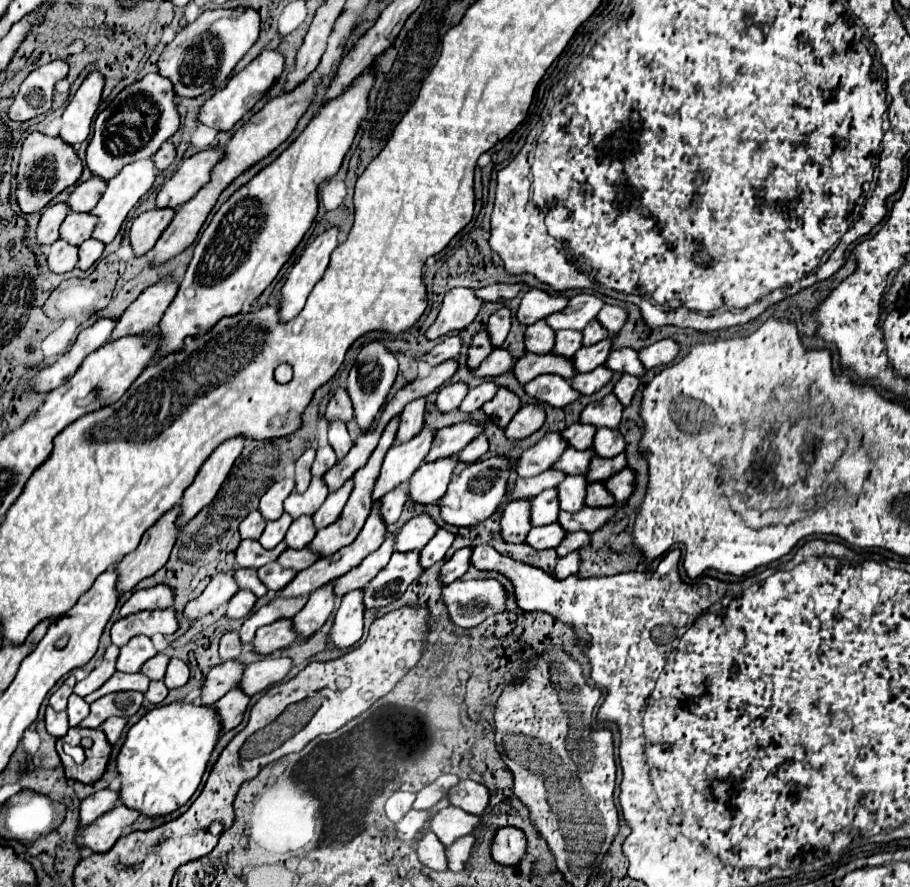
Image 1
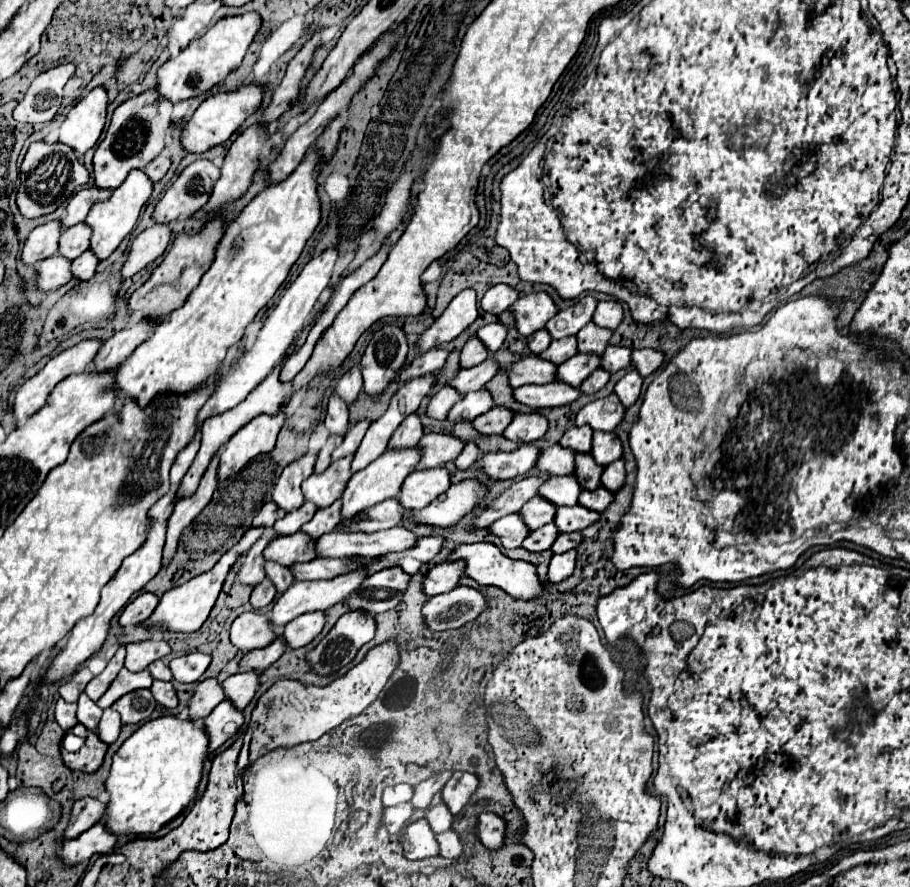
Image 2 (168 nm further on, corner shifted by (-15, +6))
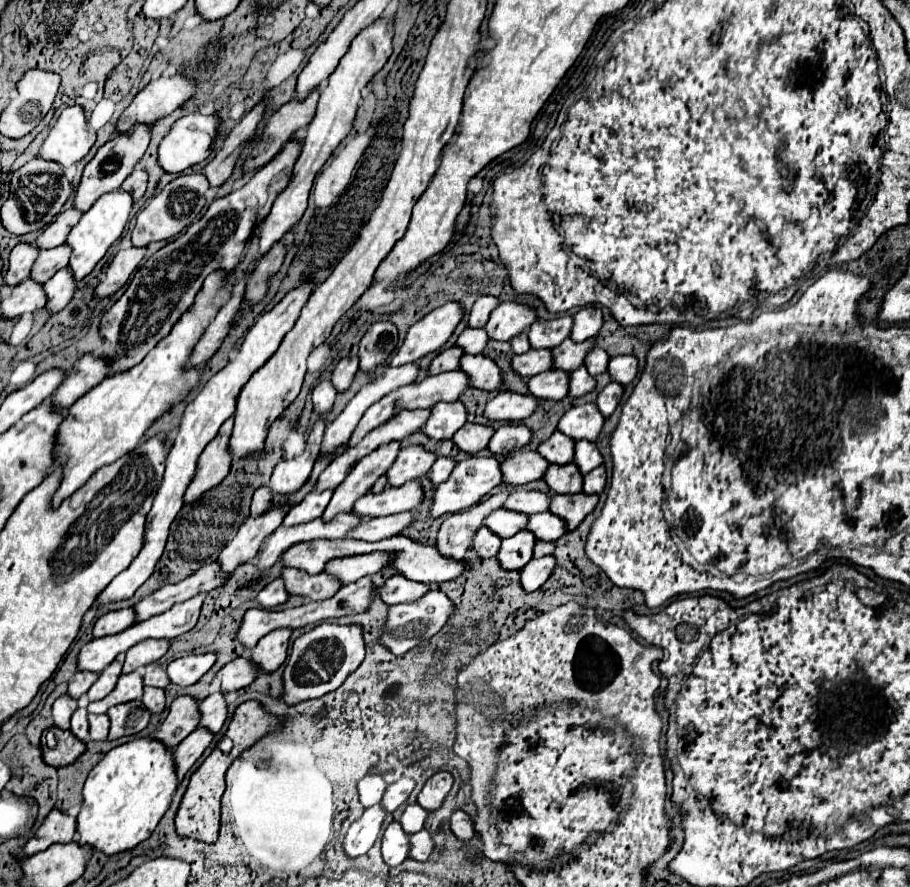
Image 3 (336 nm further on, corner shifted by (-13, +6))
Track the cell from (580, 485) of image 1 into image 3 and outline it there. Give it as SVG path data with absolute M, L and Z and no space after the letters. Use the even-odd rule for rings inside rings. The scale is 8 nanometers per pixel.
M511 491L509 499L505 501L505 509L521 511L521 513L541 513L547 511L553 499L553 491L543 493L543 491Z

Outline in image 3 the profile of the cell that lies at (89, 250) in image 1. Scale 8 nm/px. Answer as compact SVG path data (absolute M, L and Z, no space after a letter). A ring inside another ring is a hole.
M69 267L59 269L47 283L45 283L45 293L47 293L47 307L51 313L61 311L77 293L77 281L75 275Z

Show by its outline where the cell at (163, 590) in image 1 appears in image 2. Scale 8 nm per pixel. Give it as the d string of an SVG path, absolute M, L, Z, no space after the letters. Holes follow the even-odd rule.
M141 593L137 599L133 599L119 615L119 625L121 627L129 627L129 625L139 625L143 623L147 617L151 617L151 613L157 607L157 597L153 593Z

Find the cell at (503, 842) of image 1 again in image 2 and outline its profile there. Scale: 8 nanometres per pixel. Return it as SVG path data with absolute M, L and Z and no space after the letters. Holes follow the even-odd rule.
M479 813L475 835L481 845L487 849L499 849L503 845L503 833L505 833L505 821L497 817L495 813Z

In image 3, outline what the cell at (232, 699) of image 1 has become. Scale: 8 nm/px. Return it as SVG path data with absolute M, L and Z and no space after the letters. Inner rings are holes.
M197 727L193 733L189 733L177 747L175 747L175 757L177 757L177 777L179 781L183 775L193 767L193 763L203 755L203 751L211 745L213 733L207 727Z

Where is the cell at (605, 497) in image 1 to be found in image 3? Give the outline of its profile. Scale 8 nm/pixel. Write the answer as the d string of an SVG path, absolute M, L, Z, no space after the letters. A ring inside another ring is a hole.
M585 493L555 495L551 511L557 513L557 517L565 517L565 521L569 521L569 529L575 529L595 509L597 501L599 501L597 495Z

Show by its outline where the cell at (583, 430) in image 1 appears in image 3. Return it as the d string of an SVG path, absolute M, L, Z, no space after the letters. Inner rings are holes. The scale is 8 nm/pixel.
M555 431L549 441L545 441L539 449L537 449L549 463L557 463L557 465L565 465L571 463L575 457L575 441L567 435L563 435L561 431Z

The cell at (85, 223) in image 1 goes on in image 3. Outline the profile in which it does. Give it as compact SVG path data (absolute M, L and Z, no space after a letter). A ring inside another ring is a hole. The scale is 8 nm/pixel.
M67 243L55 247L55 249L41 251L31 269L31 277L39 283L49 281L61 267L69 265L69 257L71 257L71 247Z

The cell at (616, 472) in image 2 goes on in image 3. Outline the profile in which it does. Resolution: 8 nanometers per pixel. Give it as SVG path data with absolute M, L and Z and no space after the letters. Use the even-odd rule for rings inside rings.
M599 465L597 469L593 469L591 473L585 475L585 479L583 479L583 493L599 495L605 489L605 481L607 481L607 471L605 471L603 465Z

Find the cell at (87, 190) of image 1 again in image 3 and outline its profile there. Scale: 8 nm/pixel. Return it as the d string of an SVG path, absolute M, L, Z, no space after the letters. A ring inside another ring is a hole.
M71 207L71 209L65 209L63 213L59 213L43 231L43 235L35 241L39 249L51 249L51 247L57 247L57 245L63 245L71 227L77 225L77 221L83 217L83 211Z

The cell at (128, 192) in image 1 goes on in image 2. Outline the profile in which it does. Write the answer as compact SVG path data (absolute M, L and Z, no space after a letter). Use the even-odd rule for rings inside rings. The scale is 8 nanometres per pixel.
M135 169L135 171L129 173L129 177L123 181L123 185L113 191L113 195L107 201L97 203L97 205L91 207L85 223L91 227L91 245L89 245L89 249L99 257L99 261L107 259L117 249L117 245L125 239L125 235L131 233L131 229L135 227L137 217L141 213L141 207L149 199L151 191L153 191L153 183L149 181L149 177L141 169Z

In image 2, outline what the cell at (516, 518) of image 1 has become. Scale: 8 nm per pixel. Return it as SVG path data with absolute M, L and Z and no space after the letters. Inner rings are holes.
M517 513L513 515L507 515L507 517L501 517L499 521L495 521L491 527L489 527L489 533L497 535L501 539L501 545L505 549L515 549L523 543L523 539L527 537L527 527L523 525L521 517Z

